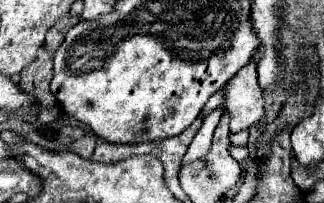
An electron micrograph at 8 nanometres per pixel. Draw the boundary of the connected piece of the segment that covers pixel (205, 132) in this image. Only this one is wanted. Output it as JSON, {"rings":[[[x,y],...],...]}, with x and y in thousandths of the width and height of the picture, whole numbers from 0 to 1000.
{"rings":[[[679,522],[679,532],[667,532],[667,542],[654,542],[636,581],[630,581],[630,611],[623,611],[623,631],[611,640],[611,660],[599,670],[599,690],[593,690],[593,709],[580,719],[580,749],[574,749],[574,768],[568,768],[568,808],[586,808],[586,798],[599,798],[599,788],[611,788],[611,778],[623,778],[636,749],[642,749],[642,729],[648,729],[648,700],[654,700],[654,660],[660,660],[660,631],[667,631],[667,611],[673,611],[673,591],[679,591],[679,571],[691,562],[691,522]]]}

